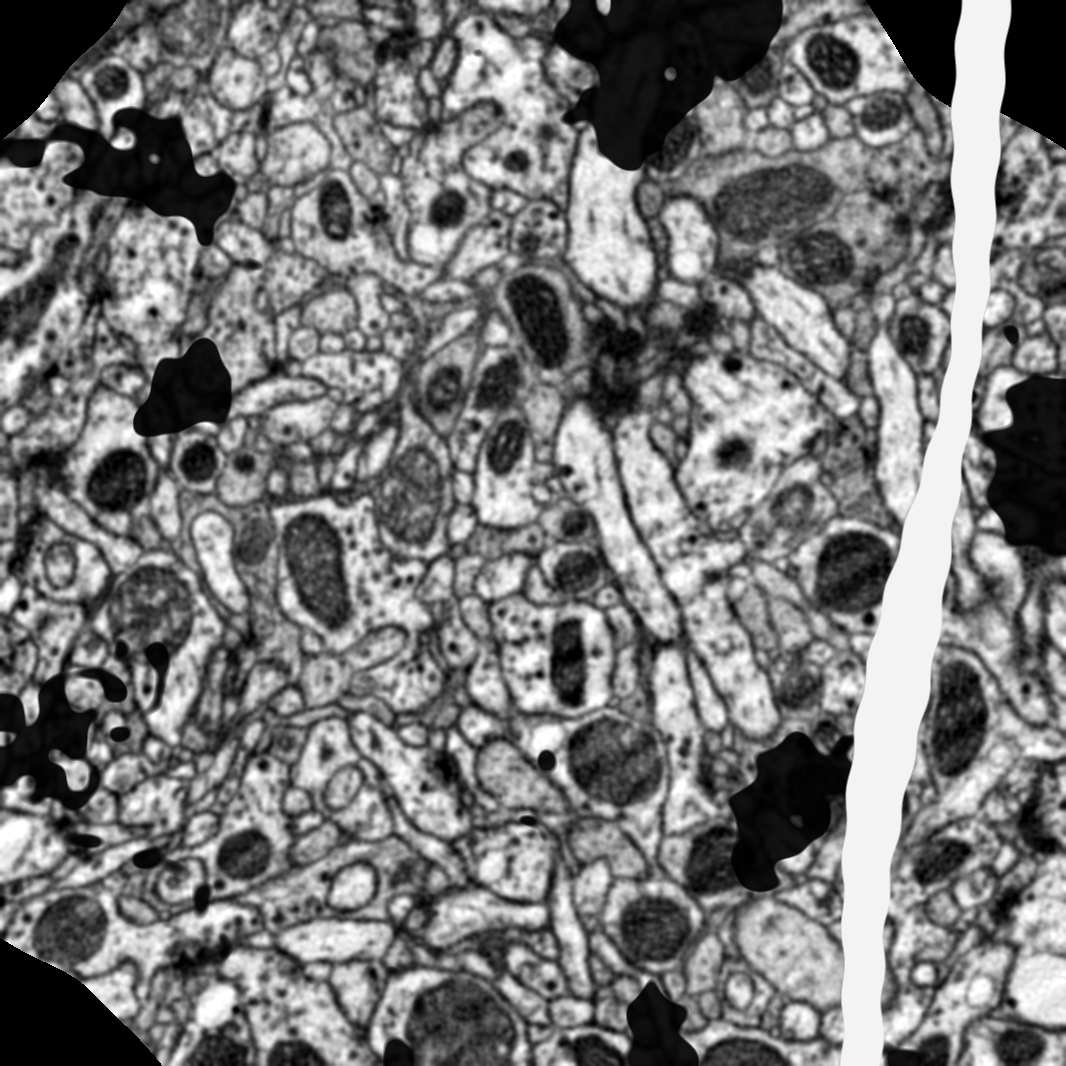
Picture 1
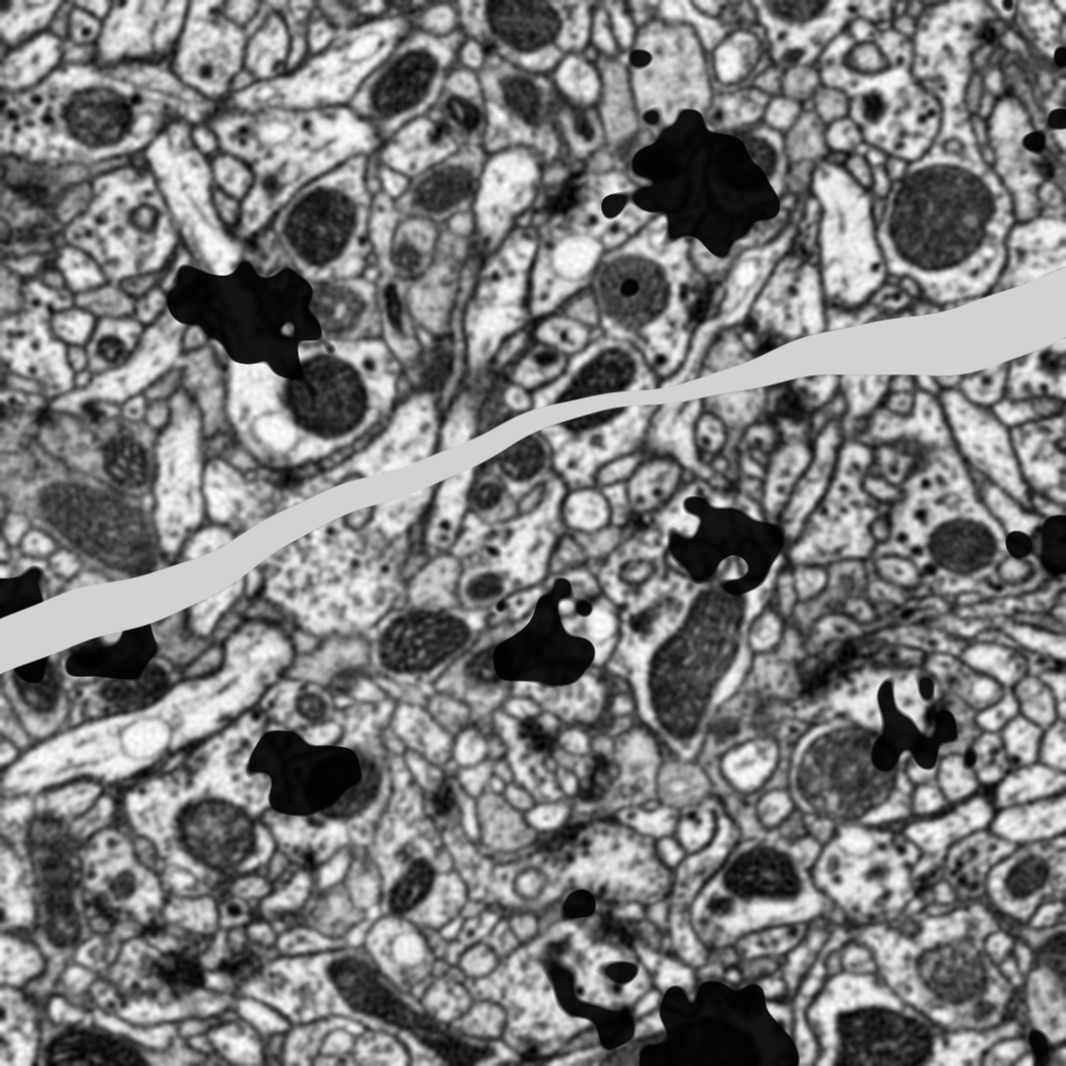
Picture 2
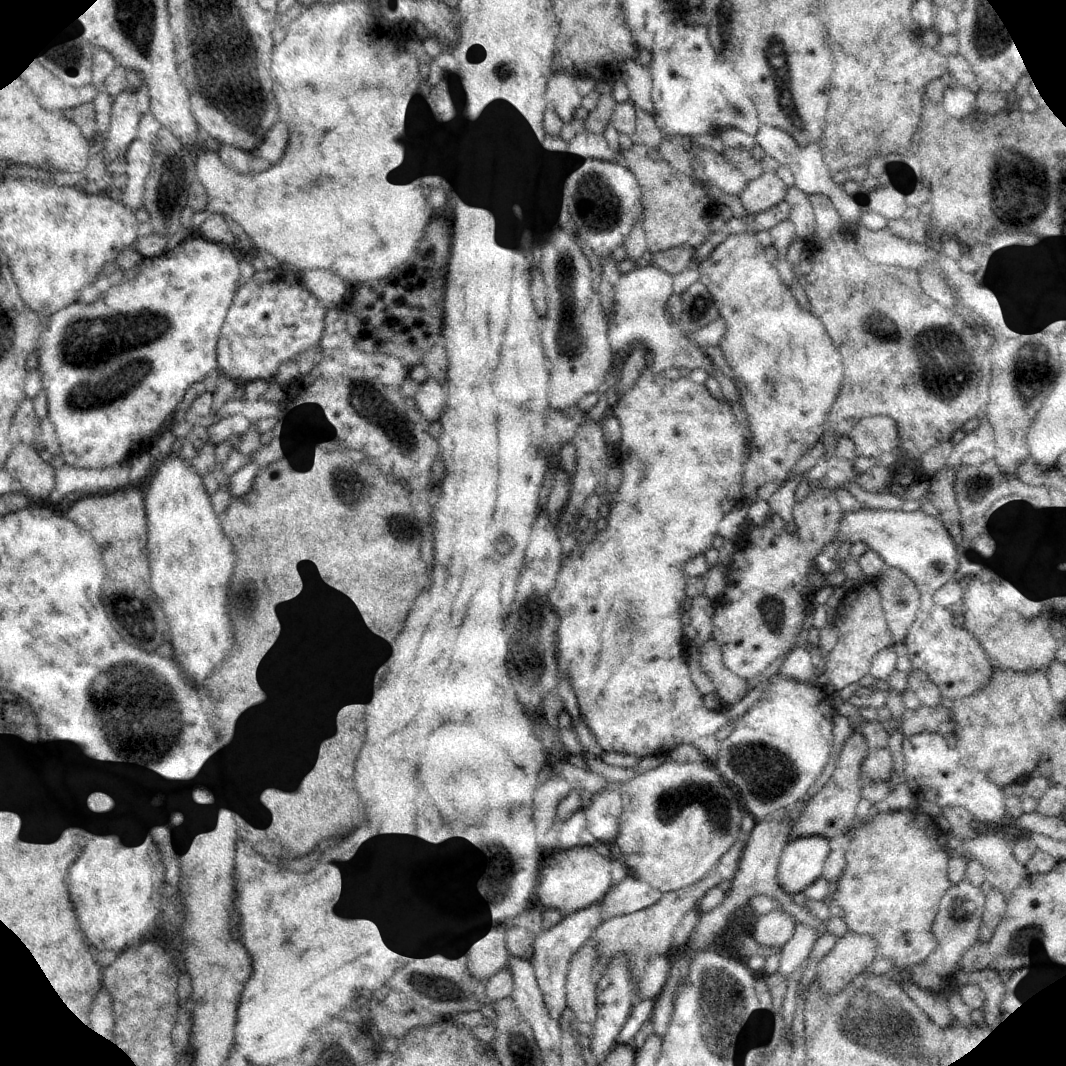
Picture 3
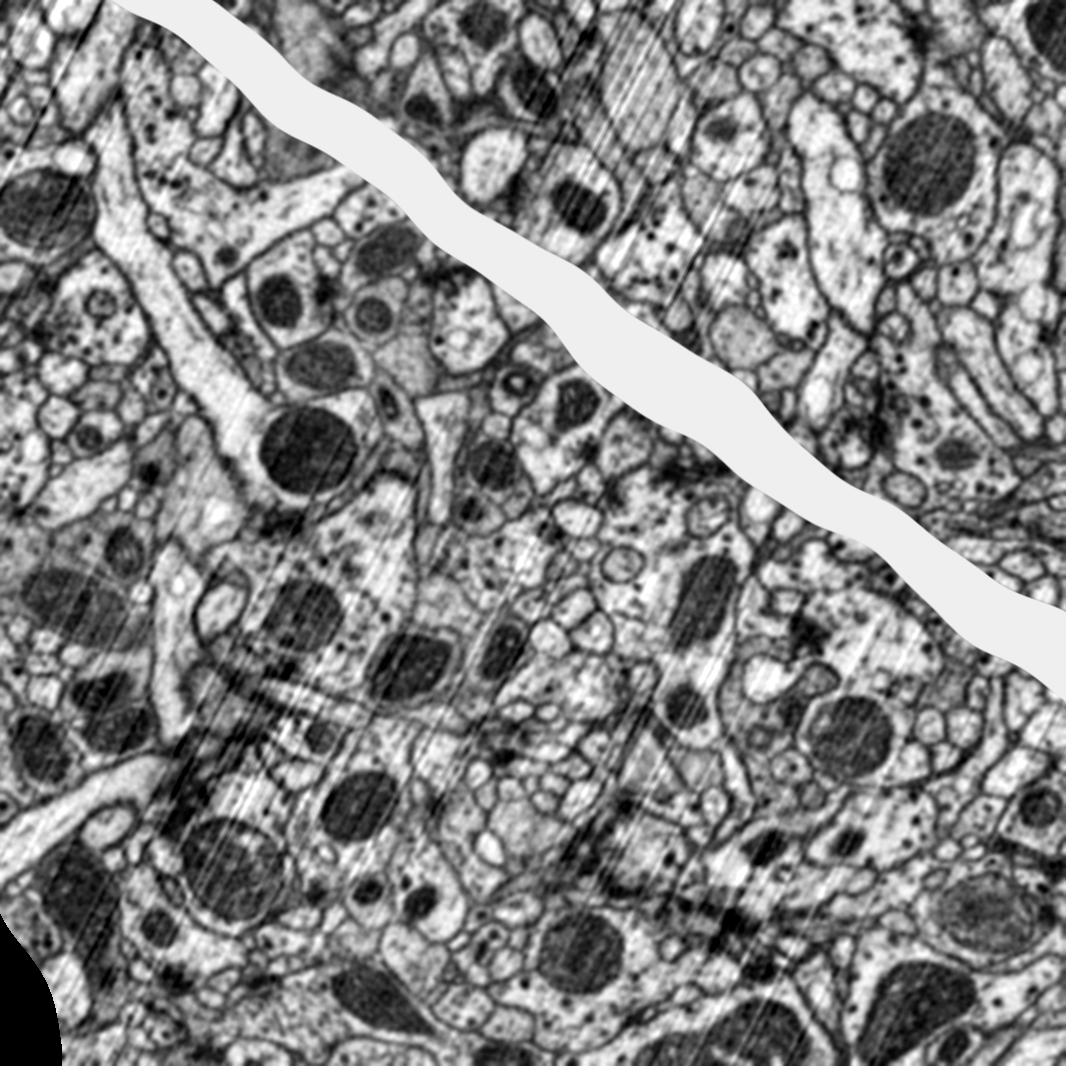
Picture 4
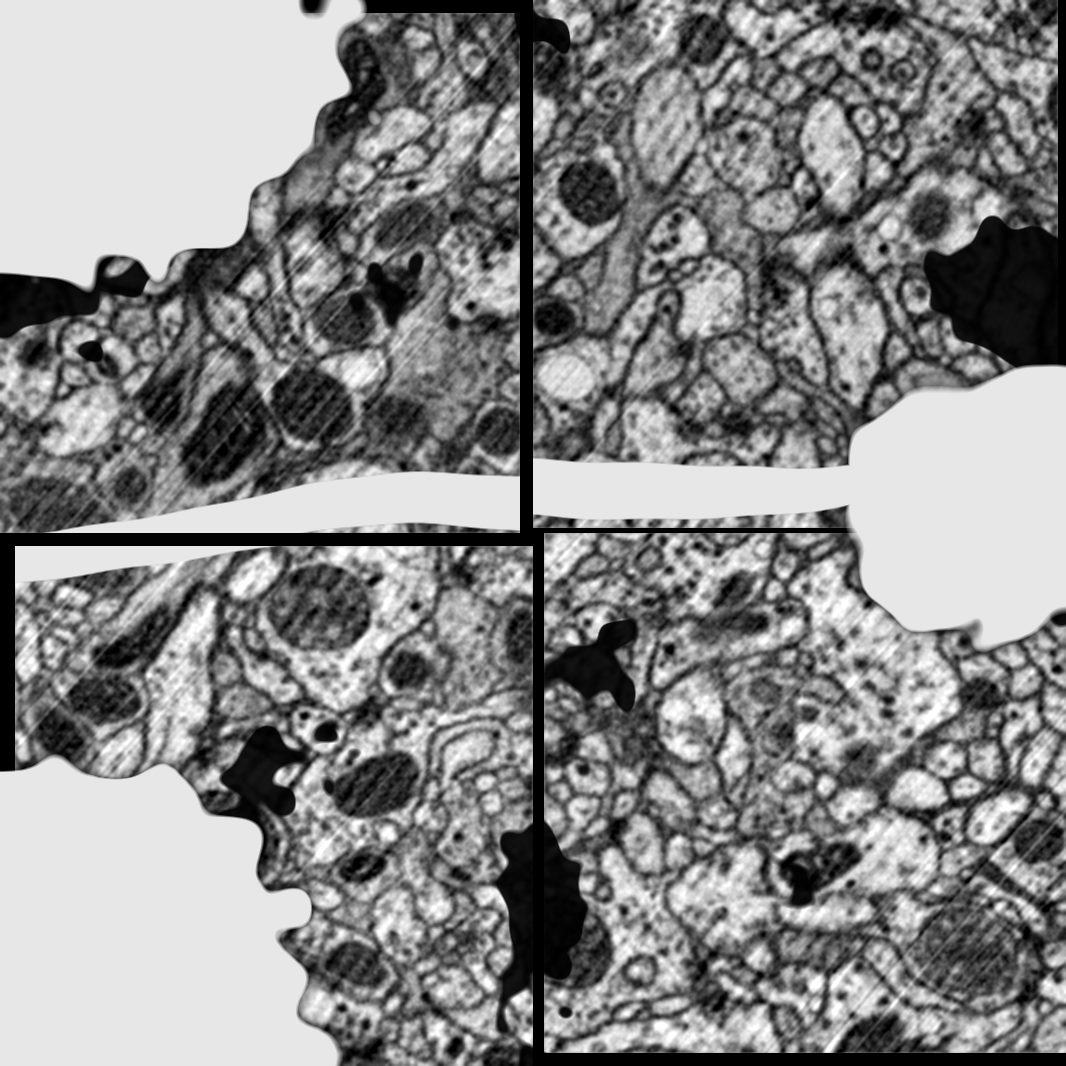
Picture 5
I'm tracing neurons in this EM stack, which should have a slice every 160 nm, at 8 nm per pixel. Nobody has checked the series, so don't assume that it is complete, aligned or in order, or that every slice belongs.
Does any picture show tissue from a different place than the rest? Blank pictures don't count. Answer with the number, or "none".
3

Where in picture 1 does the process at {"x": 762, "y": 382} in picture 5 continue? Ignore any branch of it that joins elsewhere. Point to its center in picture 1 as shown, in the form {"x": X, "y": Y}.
{"x": 515, "y": 783}

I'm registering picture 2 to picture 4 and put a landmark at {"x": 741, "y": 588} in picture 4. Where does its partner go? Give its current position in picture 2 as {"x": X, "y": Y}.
{"x": 758, "y": 614}

